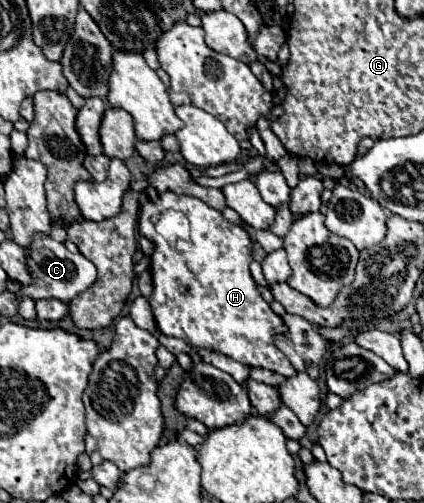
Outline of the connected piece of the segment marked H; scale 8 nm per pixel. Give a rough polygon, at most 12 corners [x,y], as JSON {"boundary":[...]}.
{"boundary":[[193,196],[141,202],[155,328],[287,378],[253,238]]}

